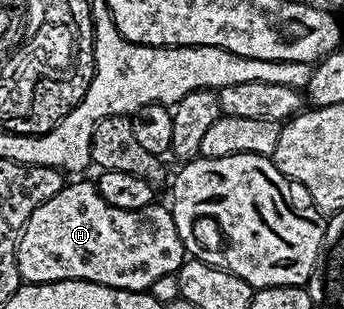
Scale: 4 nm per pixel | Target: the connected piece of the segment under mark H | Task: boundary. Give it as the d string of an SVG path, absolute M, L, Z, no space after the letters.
M92 180L77 181L74 185L65 183L57 194L51 196L51 199L47 199L42 205L35 207L35 211L27 219L17 243L17 266L21 272L21 280L31 285L48 285L51 281L90 281L96 285L106 285L112 289L130 289L132 293L139 293L148 291L151 283L155 283L155 279L163 279L163 275L176 273L186 260L187 254L179 239L179 231L175 227L172 208L165 206L164 209L160 203L154 203L136 213L135 211L123 211L119 207L111 207L105 202L103 195L99 195L97 186Z

